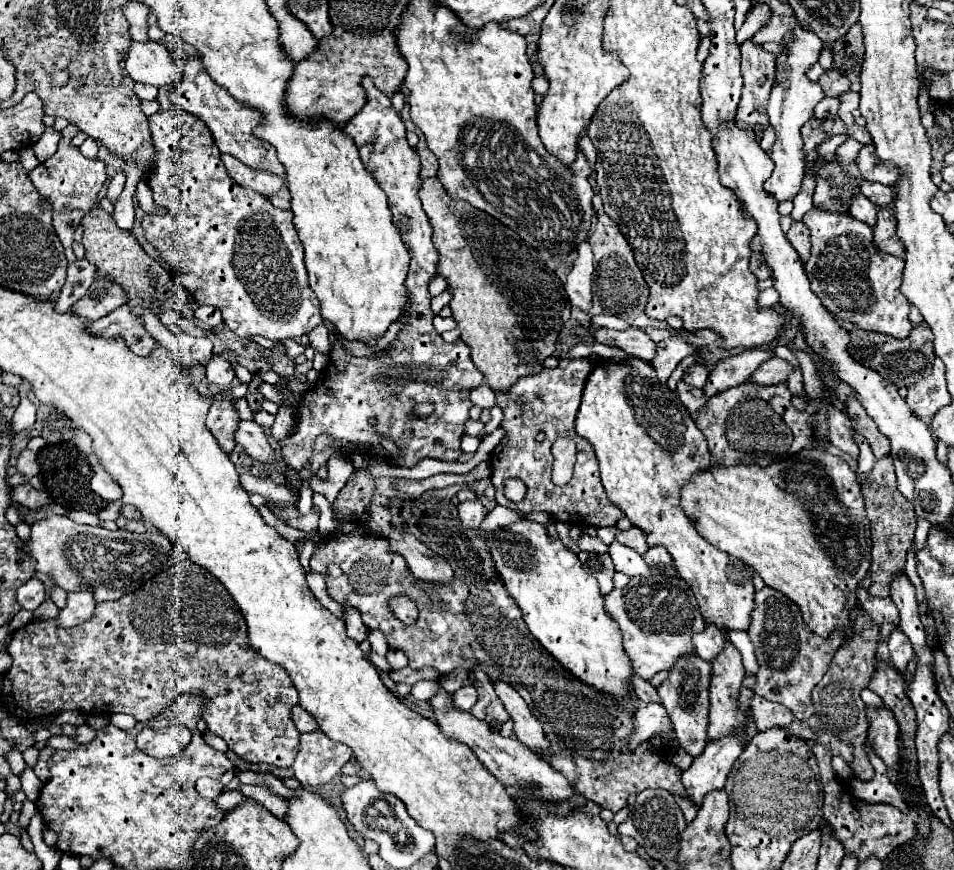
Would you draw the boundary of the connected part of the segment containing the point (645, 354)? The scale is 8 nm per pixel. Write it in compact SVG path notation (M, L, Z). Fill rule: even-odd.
M601 327L595 331L595 341L609 347L619 347L625 353L639 357L643 361L651 361L651 357L655 357L655 343L649 339L645 331L635 329L635 327L629 327L625 331Z

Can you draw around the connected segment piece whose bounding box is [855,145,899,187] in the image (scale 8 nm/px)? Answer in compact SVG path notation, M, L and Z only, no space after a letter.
M865 145L855 161L857 161L861 177L865 181L881 183L881 185L889 185L889 187L893 187L895 181L899 181L899 167L895 167L891 163L883 163L877 157L873 145Z

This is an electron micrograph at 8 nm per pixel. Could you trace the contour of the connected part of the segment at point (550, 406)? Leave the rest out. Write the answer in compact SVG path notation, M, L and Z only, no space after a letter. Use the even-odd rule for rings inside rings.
M595 357L585 359L561 359L557 369L543 369L537 375L521 377L511 391L497 393L497 405L503 411L501 427L505 429L505 437L491 453L491 483L495 487L495 501L507 509L519 511L519 513L531 513L531 511L545 511L553 515L557 521L565 521L569 525L575 525L579 529L585 527L611 527L621 517L623 511L611 505L607 501L607 495L603 493L601 481L599 481L599 465L595 461L595 453L591 449L589 441L583 441L575 429L573 421L581 403L585 381L595 367ZM555 429L557 435L569 437L577 443L577 463L573 471L573 479L569 483L569 493L563 495L557 493L557 489L551 483L551 469L553 469L553 455L551 445L555 441ZM543 431L547 437L543 443L535 441L535 435ZM509 477L517 477L527 485L527 495L521 503L511 503L503 495L503 481Z

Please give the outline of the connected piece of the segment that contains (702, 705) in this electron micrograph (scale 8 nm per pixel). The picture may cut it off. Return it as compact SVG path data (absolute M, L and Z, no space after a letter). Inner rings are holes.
M689 655L689 657L683 657L677 661L675 669L669 673L669 679L657 689L659 697L663 699L663 705L667 709L667 715L673 723L673 731L675 731L679 745L691 757L697 757L699 753L703 753L703 749L707 745L709 677L711 677L711 665L697 655Z

